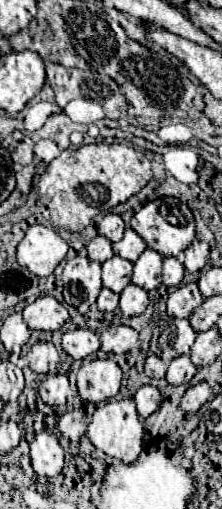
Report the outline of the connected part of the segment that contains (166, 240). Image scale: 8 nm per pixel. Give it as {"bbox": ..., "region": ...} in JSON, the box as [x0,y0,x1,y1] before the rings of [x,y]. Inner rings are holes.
{"bbox":[131,196,195,256],"region":[[[163,196],[147,202],[131,218],[131,228],[147,242],[151,250],[157,250],[161,256],[177,256],[195,240],[195,218],[189,206],[173,196]]]}

